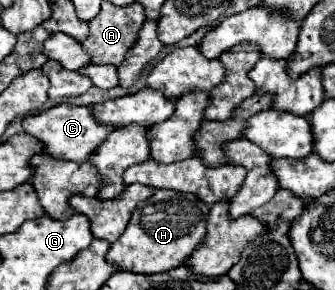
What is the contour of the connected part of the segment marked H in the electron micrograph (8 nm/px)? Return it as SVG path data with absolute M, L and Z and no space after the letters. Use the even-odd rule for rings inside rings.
M154 190L154 194L140 202L132 210L132 218L124 234L110 246L106 258L118 270L136 272L136 274L154 274L168 272L192 254L192 250L204 242L208 220L208 204L198 200L194 194L176 192L176 190Z

